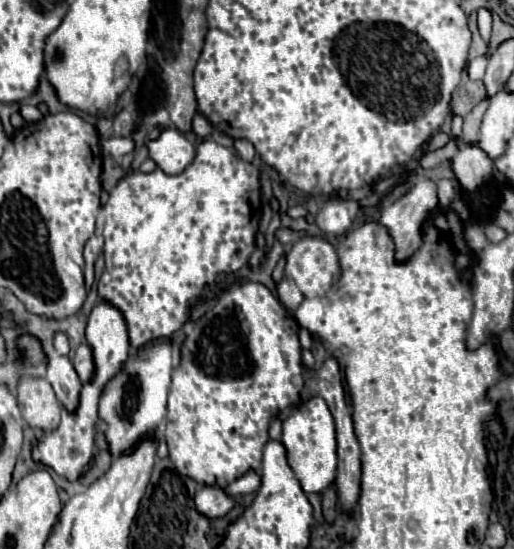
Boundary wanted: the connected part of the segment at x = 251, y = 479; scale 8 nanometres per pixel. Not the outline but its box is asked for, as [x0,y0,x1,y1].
[225,471,261,497]

